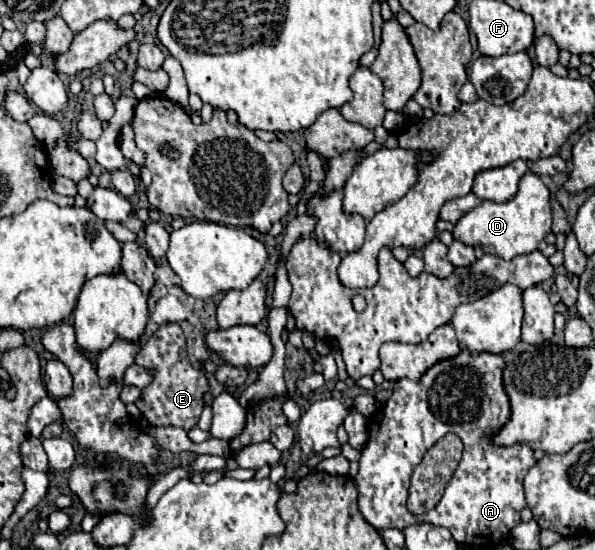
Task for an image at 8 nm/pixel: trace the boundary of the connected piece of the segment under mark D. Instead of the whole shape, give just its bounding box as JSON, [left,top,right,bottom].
[453,173,551,259]

